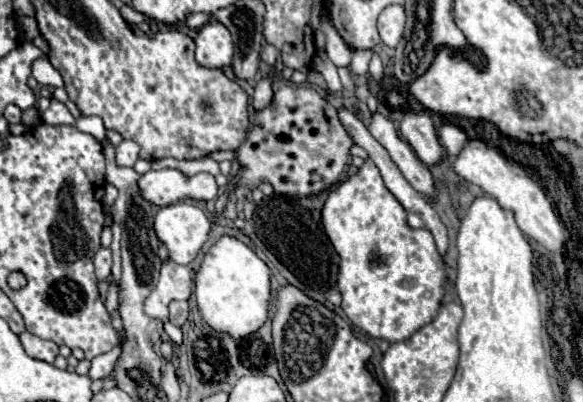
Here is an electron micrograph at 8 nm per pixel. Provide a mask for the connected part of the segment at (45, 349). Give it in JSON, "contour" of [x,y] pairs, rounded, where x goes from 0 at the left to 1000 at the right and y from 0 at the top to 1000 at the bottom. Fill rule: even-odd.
{"contour":[[[41,823],[34,833],[34,848],[38,848],[38,863],[41,873],[58,888],[58,893],[69,893],[69,898],[79,898],[79,903],[93,903],[96,883],[99,883],[99,858],[93,848],[79,848],[79,843],[69,843],[48,823]]]}

